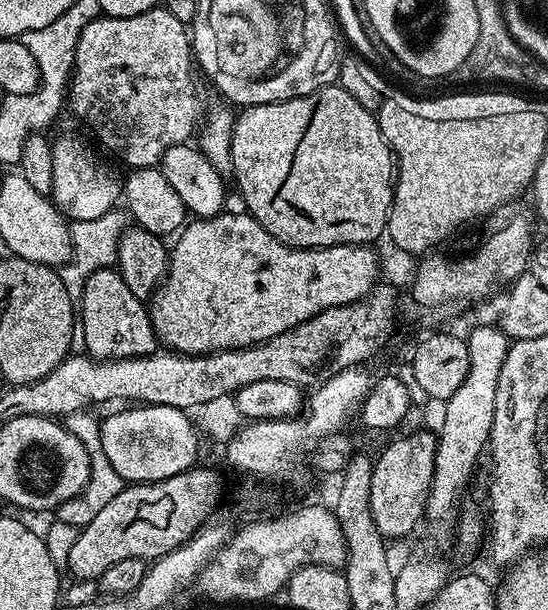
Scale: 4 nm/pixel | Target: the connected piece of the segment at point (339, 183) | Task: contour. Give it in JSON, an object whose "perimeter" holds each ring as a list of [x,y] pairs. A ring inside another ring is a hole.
{"perimeter":[[[332,84],[323,86],[312,94],[290,98],[284,102],[270,102],[260,106],[248,106],[235,119],[235,127],[231,133],[231,173],[235,178],[235,186],[243,197],[246,213],[252,214],[281,244],[293,246],[300,250],[317,250],[320,246],[366,246],[375,244],[380,237],[384,237],[387,229],[387,217],[391,211],[391,196],[393,193],[393,151],[385,140],[385,136],[379,127],[378,117],[372,111],[361,108],[349,92],[345,92],[342,86]]]}

